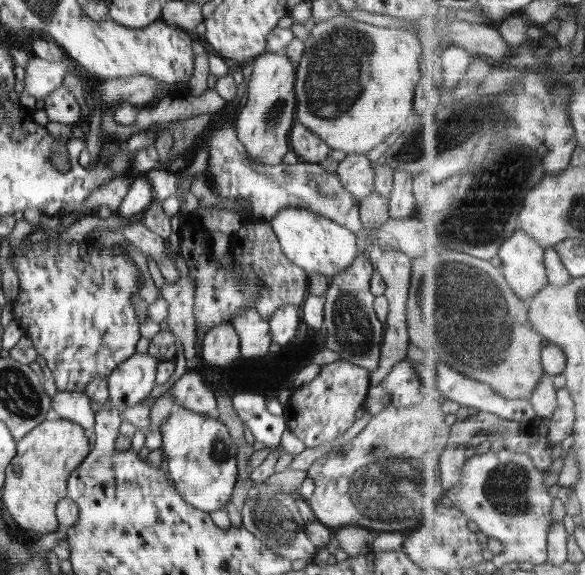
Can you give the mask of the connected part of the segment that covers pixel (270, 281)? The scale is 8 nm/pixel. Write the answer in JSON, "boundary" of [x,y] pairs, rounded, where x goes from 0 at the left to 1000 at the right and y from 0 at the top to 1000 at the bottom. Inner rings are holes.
{"boundary":[[[462,384],[414,393],[407,410],[414,414],[417,424],[417,438],[410,447],[414,461],[438,471],[448,489],[448,511],[436,530],[441,544],[458,555],[477,534],[492,529],[509,534],[526,511],[526,478],[485,443]]]}

